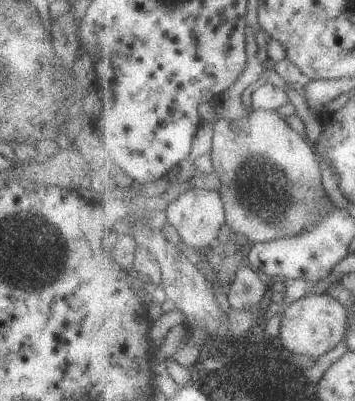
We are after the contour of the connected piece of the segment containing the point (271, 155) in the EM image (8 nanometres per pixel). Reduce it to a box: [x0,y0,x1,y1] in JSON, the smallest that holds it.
[211,108,333,243]

